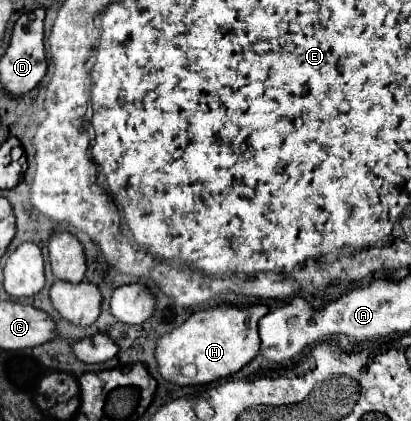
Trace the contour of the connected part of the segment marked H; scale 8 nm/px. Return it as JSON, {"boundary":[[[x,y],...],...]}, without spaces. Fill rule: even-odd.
{"boundary":[[[222,304],[218,308],[198,310],[194,312],[182,326],[174,328],[170,334],[162,336],[156,346],[156,360],[160,366],[160,374],[174,384],[208,384],[218,378],[226,378],[246,366],[260,350],[258,336],[258,320],[268,314],[266,304],[256,306],[230,306]],[[186,364],[196,364],[194,376],[184,376],[182,368]]]}

